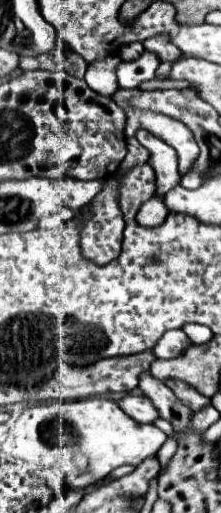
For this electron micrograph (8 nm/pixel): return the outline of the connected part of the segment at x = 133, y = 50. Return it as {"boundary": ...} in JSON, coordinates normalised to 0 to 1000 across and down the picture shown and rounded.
{"boundary":[[[593,84],[593,88],[566,88],[548,92],[538,107],[557,119],[602,119],[602,115],[629,115],[647,103],[647,88],[638,84]]]}

